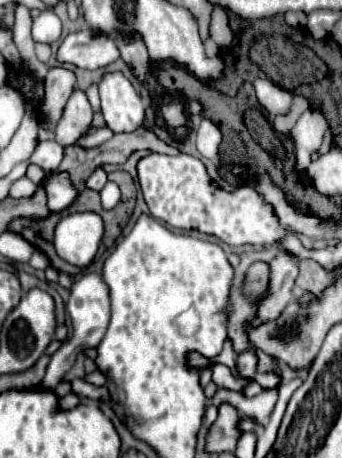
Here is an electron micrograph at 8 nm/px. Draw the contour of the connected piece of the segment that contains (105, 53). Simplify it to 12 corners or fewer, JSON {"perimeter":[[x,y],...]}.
{"perimeter":[[92,29],[66,35],[60,63],[98,69],[120,57],[116,43]]}

